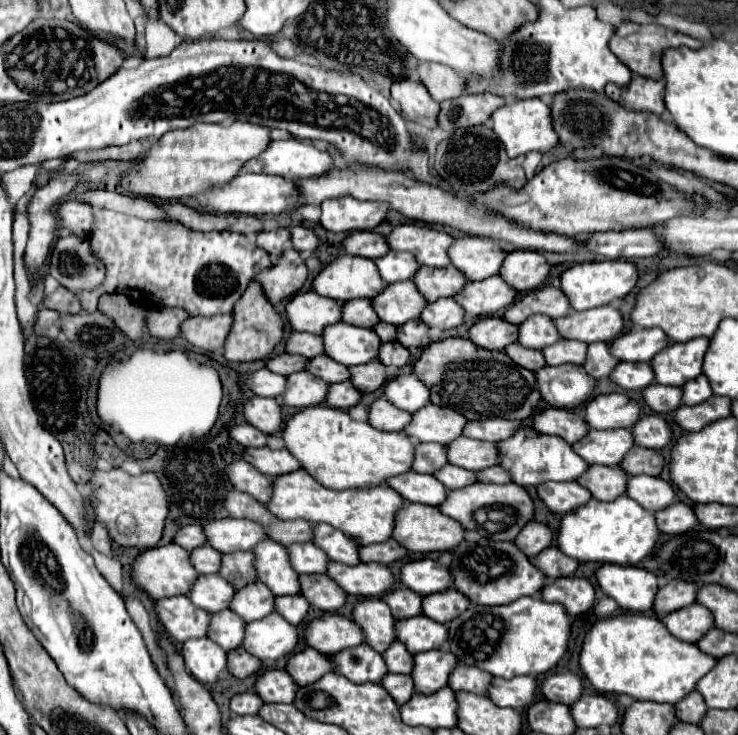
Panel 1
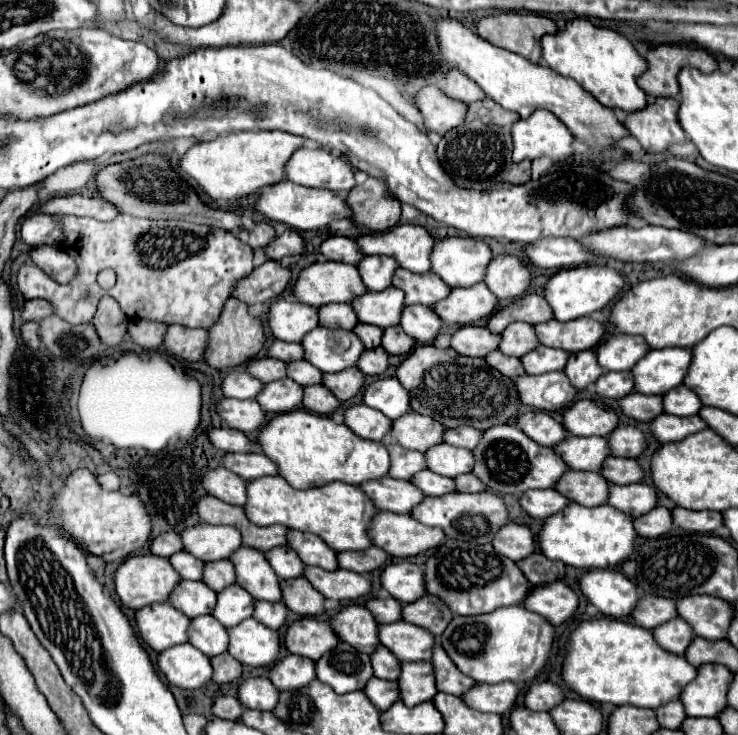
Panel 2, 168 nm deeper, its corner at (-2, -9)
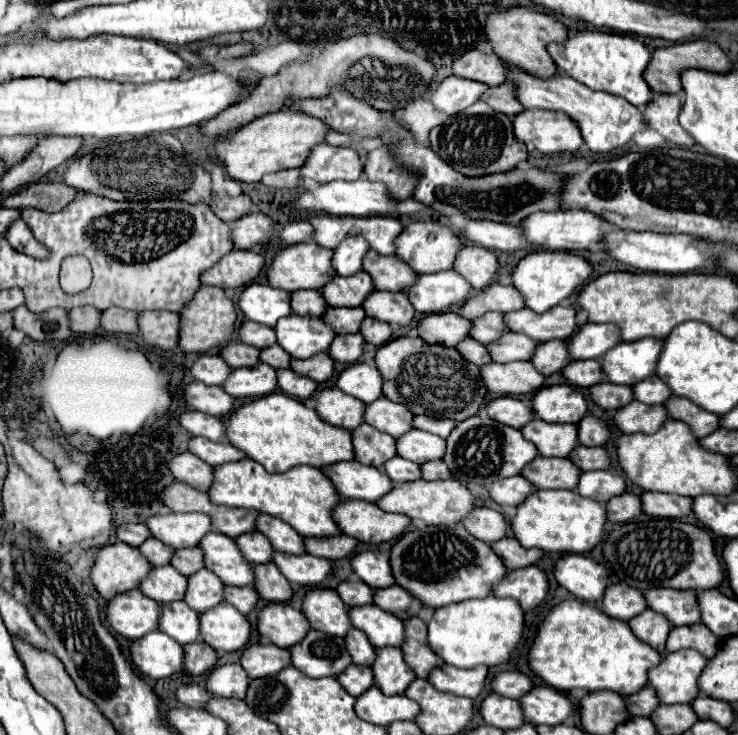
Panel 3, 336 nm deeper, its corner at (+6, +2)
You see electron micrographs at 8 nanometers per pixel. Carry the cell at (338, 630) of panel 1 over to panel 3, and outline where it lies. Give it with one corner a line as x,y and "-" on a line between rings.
268,603
258,613
256,631
260,633
260,637
266,637
270,643
278,647
290,647
290,645
296,645
300,637
304,637
310,631
310,625
308,625
308,619
304,619
304,613
298,609
292,609
288,603

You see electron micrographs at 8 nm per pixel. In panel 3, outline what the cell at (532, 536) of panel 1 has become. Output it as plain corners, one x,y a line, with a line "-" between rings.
474,507
472,513
464,517
462,525
468,529
468,533
484,543
492,543
508,535
508,523
504,521
504,517
488,507

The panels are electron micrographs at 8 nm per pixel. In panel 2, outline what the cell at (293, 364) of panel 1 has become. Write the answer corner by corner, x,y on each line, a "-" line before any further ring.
260,358
260,360
252,360
248,364
248,372
262,380
262,382
274,382
274,380
282,380
286,378
286,362
276,360
276,358

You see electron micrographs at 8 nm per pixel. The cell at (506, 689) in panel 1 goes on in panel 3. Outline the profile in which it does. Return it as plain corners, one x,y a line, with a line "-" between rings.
440,665
438,669
432,669
428,675
428,681
446,693
454,693
460,697
478,697
484,691
488,679
488,667
478,665
476,669
456,669
452,665

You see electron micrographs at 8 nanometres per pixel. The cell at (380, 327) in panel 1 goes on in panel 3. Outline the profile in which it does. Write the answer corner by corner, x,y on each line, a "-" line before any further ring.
328,307
328,313
322,317
322,321
326,321
326,325
332,325
332,329
336,329
336,335
346,335
346,333
356,333
364,317
366,315
362,307
356,309

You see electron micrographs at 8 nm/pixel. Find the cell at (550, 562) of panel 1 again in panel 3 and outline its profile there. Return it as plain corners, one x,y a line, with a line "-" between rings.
504,537
496,543
490,543
490,547
504,561
506,569
528,567
528,565
534,565
542,557
540,549
524,549
514,537

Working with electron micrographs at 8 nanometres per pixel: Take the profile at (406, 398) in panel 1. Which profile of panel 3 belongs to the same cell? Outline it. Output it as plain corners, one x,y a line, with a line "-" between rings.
352,363
338,373
336,387
364,403
372,403
382,397
382,375
374,365

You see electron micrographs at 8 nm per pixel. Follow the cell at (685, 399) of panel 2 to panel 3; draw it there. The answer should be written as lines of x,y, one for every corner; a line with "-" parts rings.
652,375
652,377
648,377
648,379
640,381
640,383
636,383
636,385
632,387
632,395
634,395
634,399
638,399
640,403
662,405
662,403
668,399
670,391
666,391
666,387
658,381
658,377

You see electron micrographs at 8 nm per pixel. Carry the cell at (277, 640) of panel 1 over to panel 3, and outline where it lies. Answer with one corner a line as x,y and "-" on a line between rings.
220,603
200,615
200,637
216,651
242,651
250,635
250,623
232,605

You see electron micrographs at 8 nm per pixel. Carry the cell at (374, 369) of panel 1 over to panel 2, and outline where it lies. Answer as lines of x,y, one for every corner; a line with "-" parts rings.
348,368
336,374
324,374
324,386
334,392
334,396
342,402
354,398
366,382
366,376
358,368

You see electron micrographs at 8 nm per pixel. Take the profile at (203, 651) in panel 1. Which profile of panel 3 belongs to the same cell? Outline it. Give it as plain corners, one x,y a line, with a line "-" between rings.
148,633
130,645
130,663
152,679
164,679
180,671
184,665
182,645
166,633

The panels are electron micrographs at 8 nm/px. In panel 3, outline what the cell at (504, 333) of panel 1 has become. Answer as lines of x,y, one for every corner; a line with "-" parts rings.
432,313
418,321
418,335
420,339
428,341
428,345
438,343
454,347
466,337
470,325
472,323
458,313

